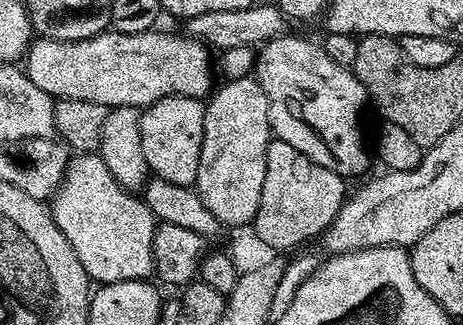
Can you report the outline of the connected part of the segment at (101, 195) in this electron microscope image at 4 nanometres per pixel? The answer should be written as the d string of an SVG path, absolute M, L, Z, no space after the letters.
M79 154L68 163L63 181L50 199L49 211L61 234L69 238L69 246L81 258L88 277L100 285L126 280L147 280L155 270L155 230L157 221L149 206L136 193L126 192L117 178L109 174L109 166L97 154Z

